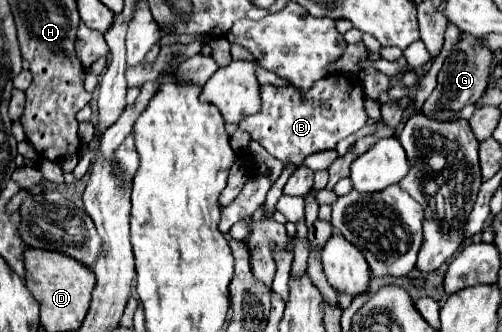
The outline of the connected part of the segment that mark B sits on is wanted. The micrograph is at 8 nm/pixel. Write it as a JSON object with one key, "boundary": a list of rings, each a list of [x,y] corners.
{"boundary":[[[331,74],[307,92],[299,92],[293,86],[261,86],[263,108],[257,114],[245,116],[241,120],[239,130],[249,132],[253,140],[257,140],[271,156],[281,162],[293,162],[299,166],[309,154],[335,148],[335,144],[359,128],[365,126],[367,114],[363,108],[363,86],[357,76]]]}

